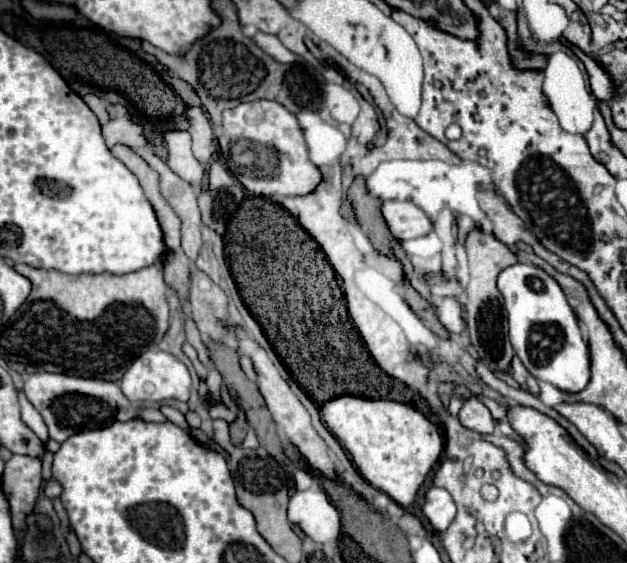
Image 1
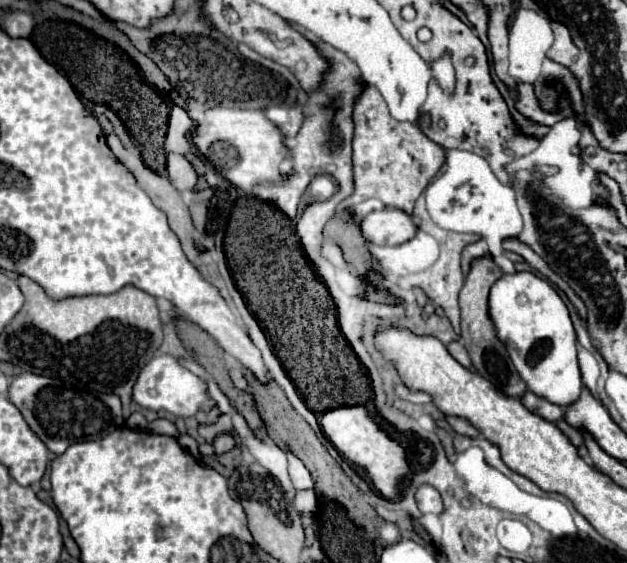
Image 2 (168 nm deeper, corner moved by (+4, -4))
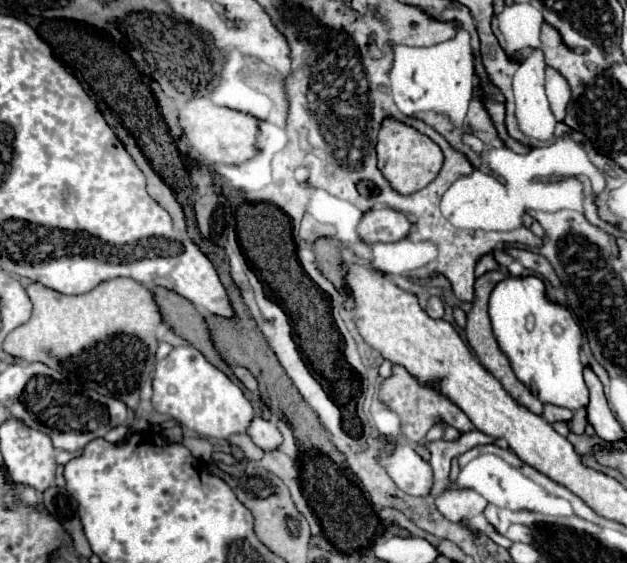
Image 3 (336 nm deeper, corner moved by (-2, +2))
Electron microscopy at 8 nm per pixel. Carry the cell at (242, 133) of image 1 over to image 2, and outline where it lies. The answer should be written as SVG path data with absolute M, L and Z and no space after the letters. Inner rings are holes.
M209 108L189 136L199 152L215 166L215 170L245 192L249 192L255 184L275 182L281 178L279 162L287 158L287 148L279 128L269 122L261 110Z

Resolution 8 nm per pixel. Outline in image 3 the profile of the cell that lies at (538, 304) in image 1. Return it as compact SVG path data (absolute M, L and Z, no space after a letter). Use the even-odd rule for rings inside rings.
M509 276L501 280L489 300L493 334L513 366L515 376L545 404L557 404L579 410L589 402L589 390L583 382L583 364L579 360L581 328L571 312L547 298L545 282L539 276Z

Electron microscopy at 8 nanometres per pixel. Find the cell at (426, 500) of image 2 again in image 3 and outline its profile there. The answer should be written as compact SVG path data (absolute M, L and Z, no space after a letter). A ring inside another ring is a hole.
M405 438L397 440L397 448L391 454L379 454L379 460L403 492L419 498L427 498L431 494L433 470Z

